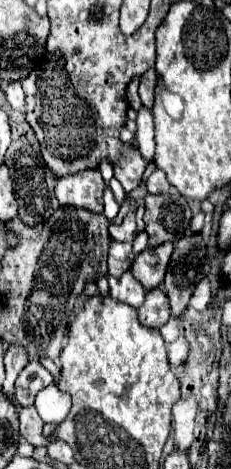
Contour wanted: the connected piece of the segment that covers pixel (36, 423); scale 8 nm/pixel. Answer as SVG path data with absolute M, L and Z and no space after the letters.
M34 406L20 410L20 434L32 444L32 446L44 446L48 440L42 436L42 418L38 416Z

